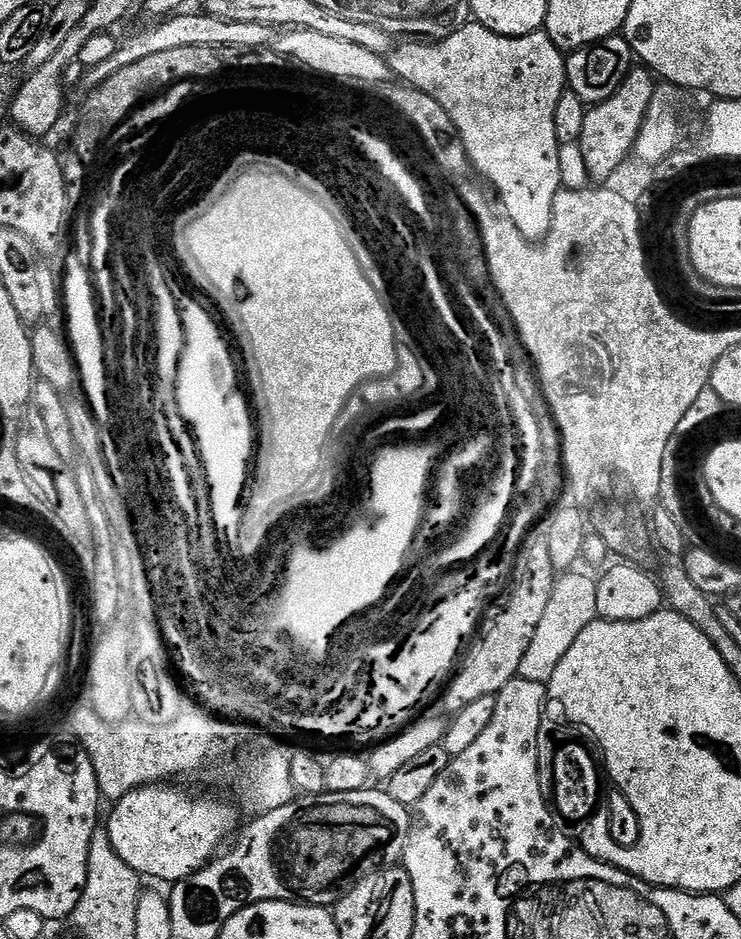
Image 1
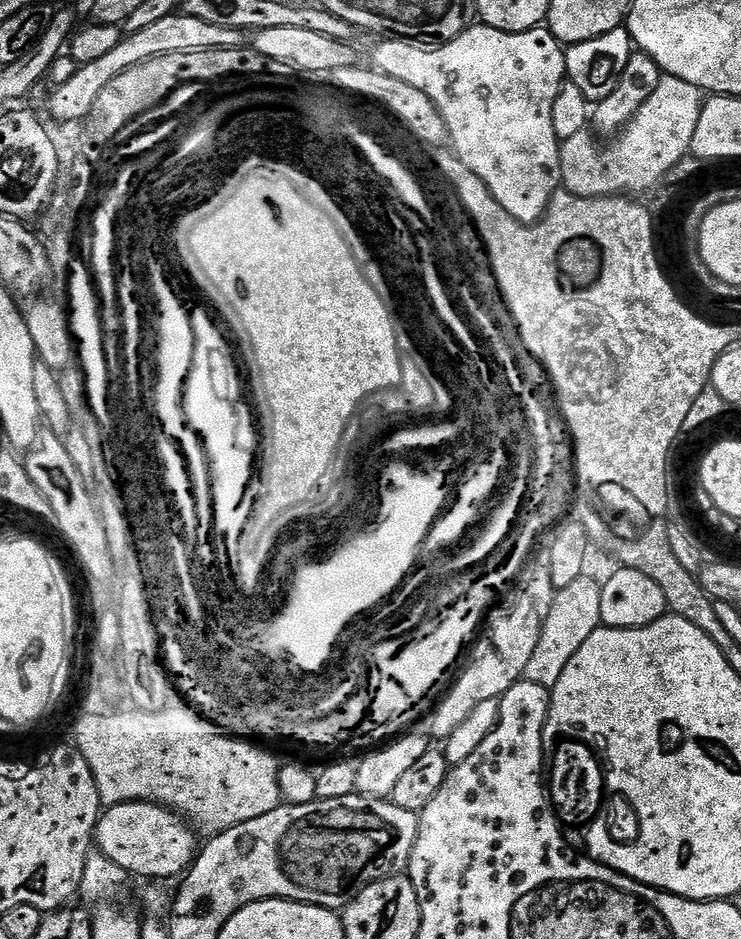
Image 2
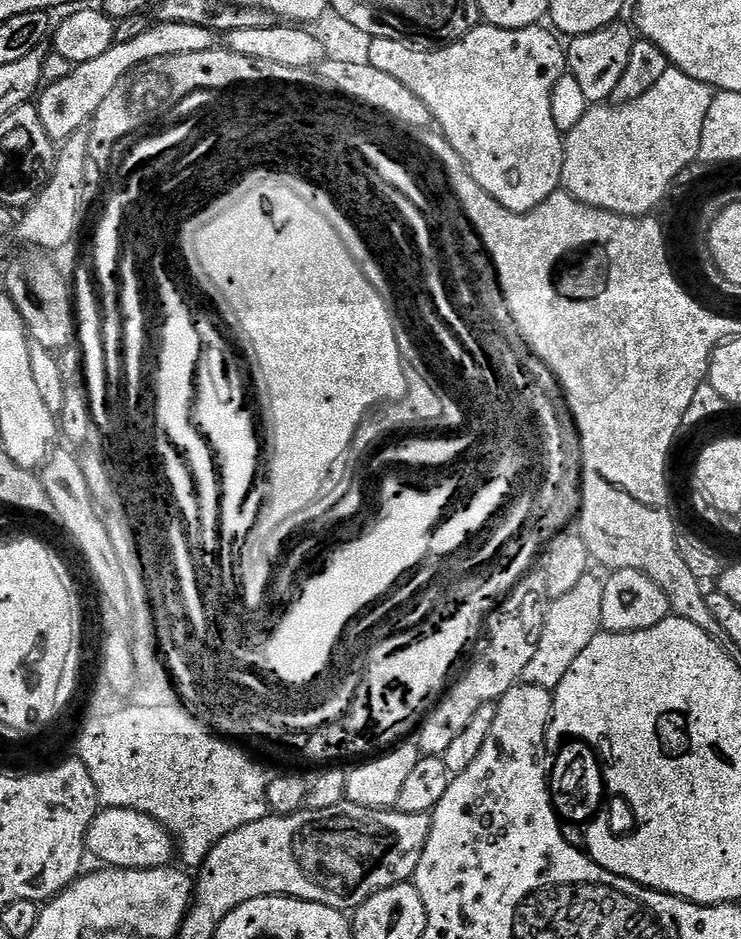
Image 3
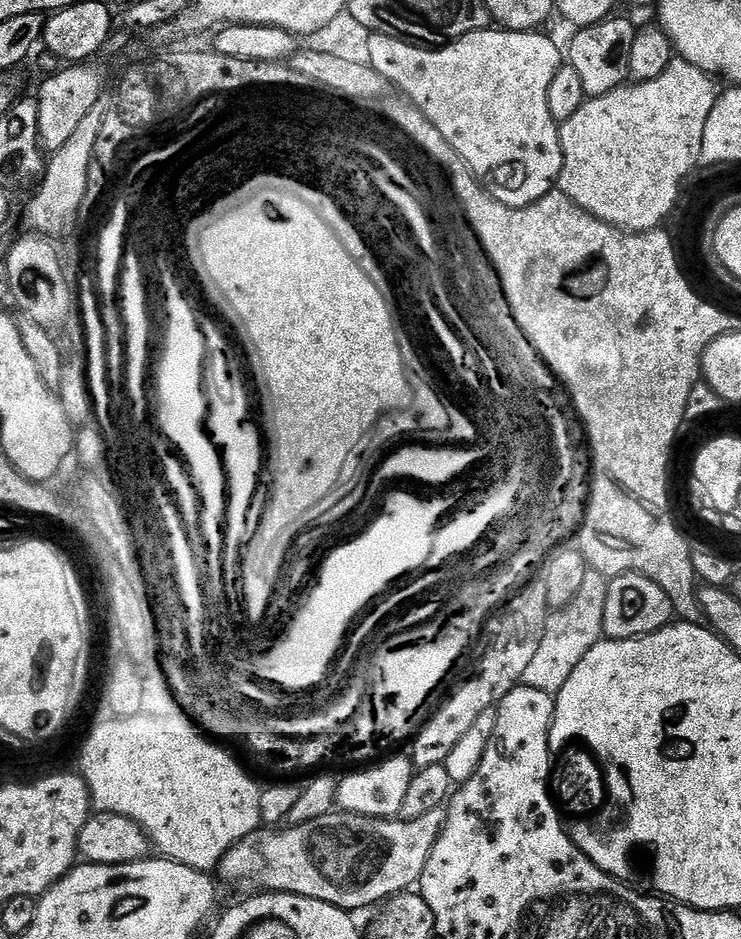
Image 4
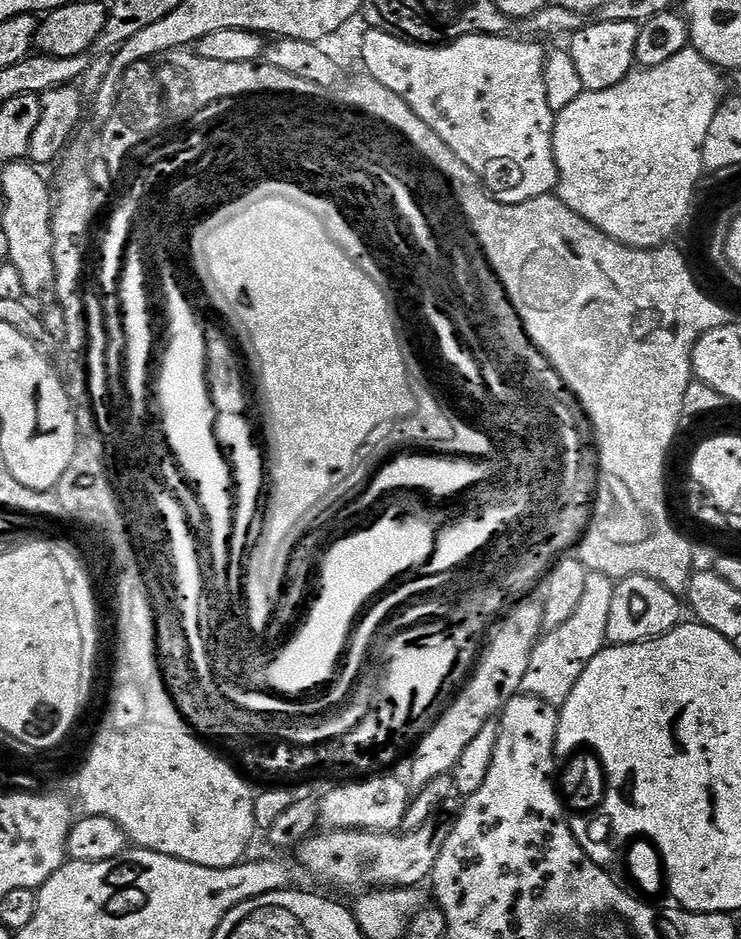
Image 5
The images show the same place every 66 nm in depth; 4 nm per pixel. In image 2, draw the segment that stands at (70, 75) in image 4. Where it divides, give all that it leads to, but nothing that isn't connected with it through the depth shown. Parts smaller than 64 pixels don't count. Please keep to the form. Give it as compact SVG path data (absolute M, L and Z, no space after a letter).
M182 10L172 12L166 18L153 22L137 32L127 33L114 50L109 50L95 62L79 65L73 76L68 76L48 96L48 112L60 124L79 125L90 114L90 106L94 106L98 94L106 87L106 82L114 82L122 70L130 70L130 66L138 66L138 62L146 62L162 54L186 54L186 50L218 50L219 48L239 48L245 43L244 32L230 30L226 26L214 26L211 22L202 22Z

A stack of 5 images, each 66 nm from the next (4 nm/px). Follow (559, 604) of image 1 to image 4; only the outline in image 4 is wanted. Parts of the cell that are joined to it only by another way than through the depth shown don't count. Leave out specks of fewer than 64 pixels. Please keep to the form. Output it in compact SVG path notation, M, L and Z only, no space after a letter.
M589 570L583 579L582 588L565 608L553 611L548 618L548 625L542 634L542 642L526 670L522 683L534 690L546 690L558 693L566 686L570 674L574 674L582 658L590 654L593 646L604 636L606 618L606 596L609 577Z

